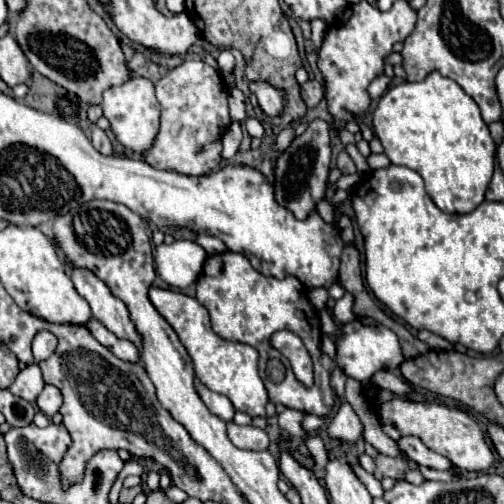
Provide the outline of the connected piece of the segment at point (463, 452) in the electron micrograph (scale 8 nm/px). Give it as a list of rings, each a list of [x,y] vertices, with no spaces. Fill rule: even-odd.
[[[396,396],[390,402],[384,402],[380,406],[378,418],[380,418],[383,432],[393,440],[404,436],[418,436],[430,450],[450,458],[452,464],[460,470],[482,472],[494,464],[494,454],[490,446],[486,444],[480,426],[464,410],[448,408],[442,404],[412,402],[412,400],[404,400]]]

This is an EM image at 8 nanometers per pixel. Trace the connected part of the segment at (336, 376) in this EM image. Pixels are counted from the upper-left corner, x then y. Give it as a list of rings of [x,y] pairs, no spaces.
[[[334,368],[332,370],[332,378],[330,378],[330,386],[332,386],[332,390],[336,392],[338,398],[344,396],[344,384],[346,384],[344,372],[340,372],[340,368]]]

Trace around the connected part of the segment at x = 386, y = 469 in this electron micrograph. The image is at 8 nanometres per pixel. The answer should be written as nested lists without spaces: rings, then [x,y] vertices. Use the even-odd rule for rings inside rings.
[[[400,452],[398,458],[392,458],[392,456],[386,456],[386,454],[378,454],[374,458],[374,462],[376,462],[374,476],[378,480],[382,480],[386,476],[394,478],[394,480],[404,480],[404,476],[406,476],[408,470],[416,470],[418,468],[418,464],[412,462],[404,452]]]

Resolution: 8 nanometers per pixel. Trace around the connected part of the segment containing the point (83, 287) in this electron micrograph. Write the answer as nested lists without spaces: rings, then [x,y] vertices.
[[[70,268],[70,278],[76,292],[90,304],[92,314],[116,336],[124,336],[140,346],[140,334],[136,332],[126,304],[116,298],[110,288],[88,268]]]

